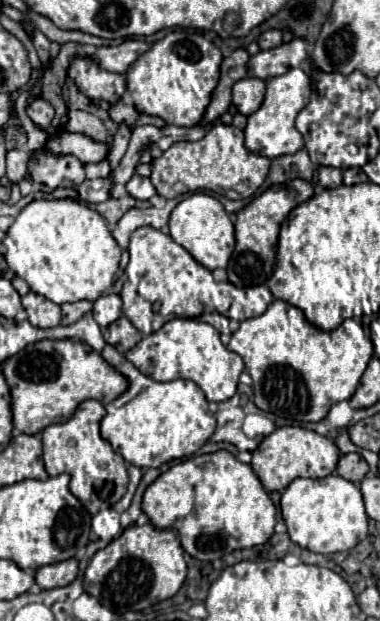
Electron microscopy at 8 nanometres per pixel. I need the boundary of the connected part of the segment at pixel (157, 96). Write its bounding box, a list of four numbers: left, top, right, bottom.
[127,32,221,126]

